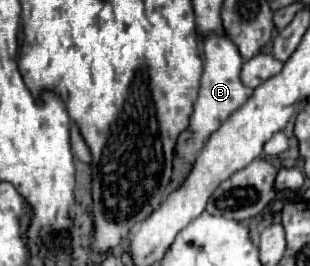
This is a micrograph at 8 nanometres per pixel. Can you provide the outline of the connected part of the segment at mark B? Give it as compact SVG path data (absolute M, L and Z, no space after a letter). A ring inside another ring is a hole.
M208 35L202 41L204 49L204 71L202 71L202 81L200 81L200 93L194 105L194 113L190 117L190 125L184 133L180 133L176 141L176 157L174 157L174 171L172 171L172 183L174 189L182 185L182 181L188 177L192 163L208 137L236 111L240 109L248 97L252 95L252 89L244 87L240 81L240 69L242 69L242 57L236 49L236 45L228 37L218 37L218 35ZM180 179L180 183L178 183Z

